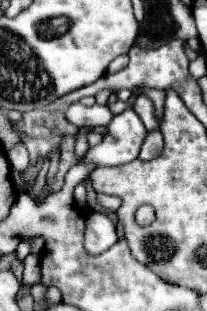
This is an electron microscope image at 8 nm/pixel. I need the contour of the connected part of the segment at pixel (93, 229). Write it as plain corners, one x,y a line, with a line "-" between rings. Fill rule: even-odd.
91,212
87,216
87,228
85,228
85,248
91,256
103,254
117,242
115,224
101,212

